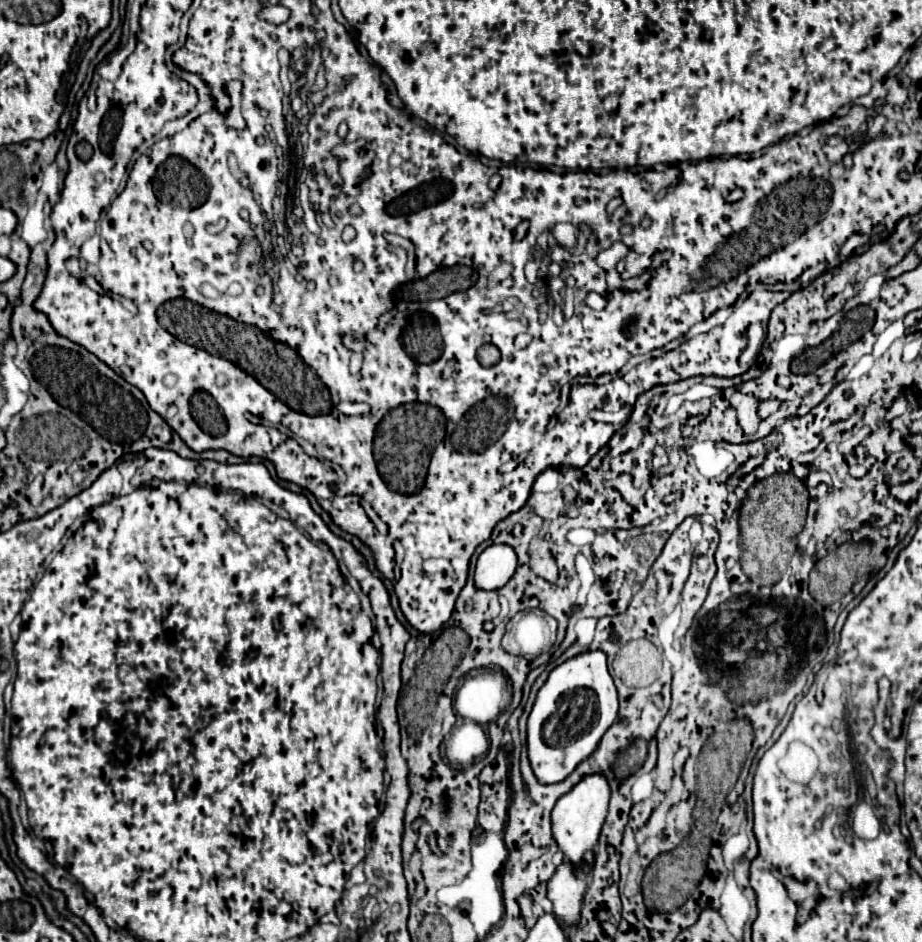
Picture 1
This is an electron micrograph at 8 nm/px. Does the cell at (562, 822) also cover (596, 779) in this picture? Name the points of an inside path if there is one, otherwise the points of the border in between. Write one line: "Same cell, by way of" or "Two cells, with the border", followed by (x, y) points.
Same cell, by way of (584, 804)

